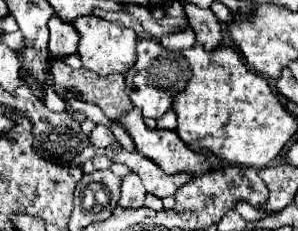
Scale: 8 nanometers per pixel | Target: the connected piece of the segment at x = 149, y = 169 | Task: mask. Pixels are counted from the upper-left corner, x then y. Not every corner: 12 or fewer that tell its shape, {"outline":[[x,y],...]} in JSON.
{"outline":[[117,148],[106,151],[112,161],[127,164],[140,176],[146,192],[174,196],[190,178],[164,174],[152,160],[138,152]]}

